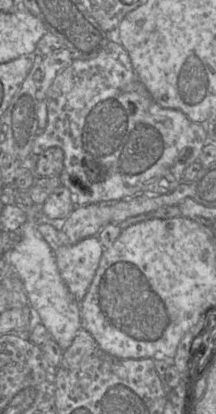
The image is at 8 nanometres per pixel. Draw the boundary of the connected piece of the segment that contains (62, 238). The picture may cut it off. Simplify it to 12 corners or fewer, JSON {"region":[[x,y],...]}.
{"region":[[51,225],[38,232],[68,290],[81,302],[104,251],[98,237],[69,245]]}

